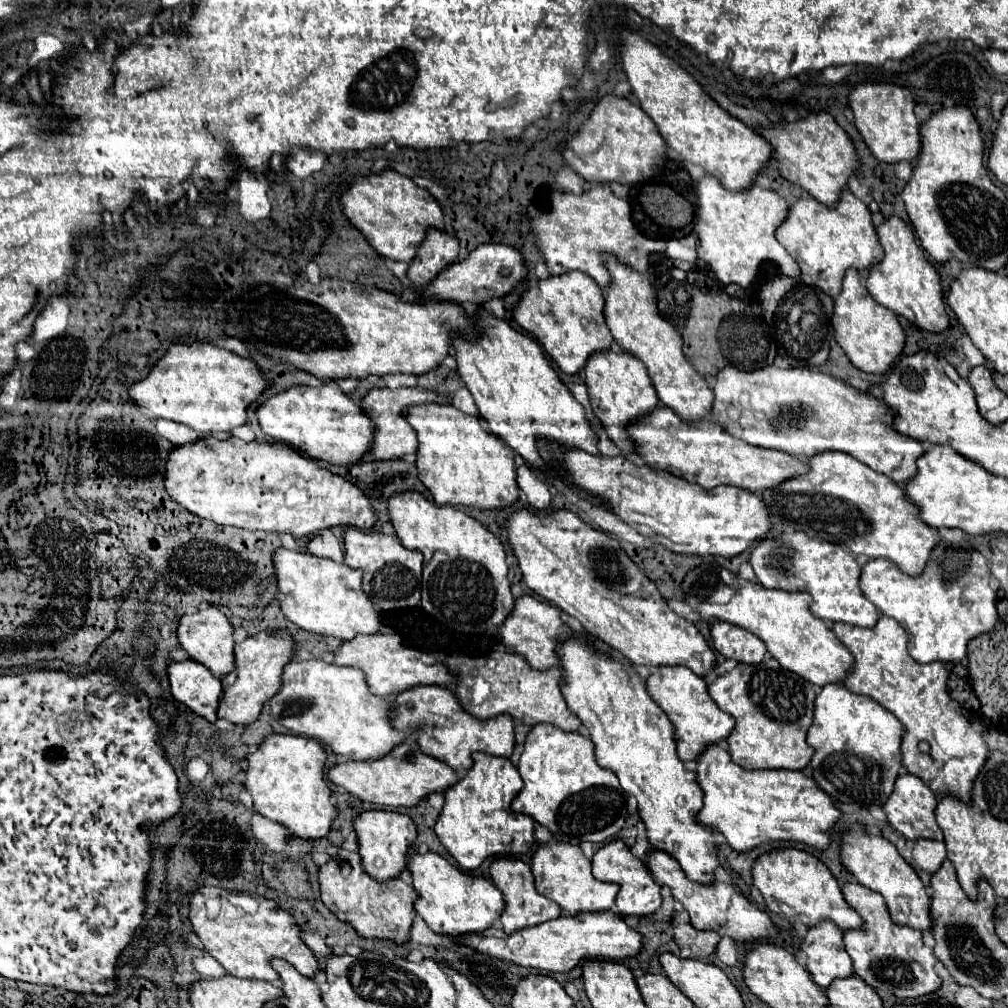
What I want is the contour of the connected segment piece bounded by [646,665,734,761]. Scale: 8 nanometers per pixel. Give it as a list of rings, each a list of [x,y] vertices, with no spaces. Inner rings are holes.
[[[658,667],[646,681],[648,695],[656,701],[660,709],[674,721],[676,725],[676,741],[678,755],[682,761],[696,761],[708,745],[718,745],[726,741],[726,737],[734,729],[734,717],[718,709],[718,705],[708,695],[708,687],[702,677],[694,675],[686,667]]]

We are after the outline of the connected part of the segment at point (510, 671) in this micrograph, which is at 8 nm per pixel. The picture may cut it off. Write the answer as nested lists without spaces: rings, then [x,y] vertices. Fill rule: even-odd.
[[[498,651],[492,653],[492,657],[482,657],[484,669],[482,677],[490,683],[490,695],[482,703],[464,703],[464,709],[470,711],[474,717],[490,719],[502,713],[508,713],[514,717],[514,721],[520,721],[524,725],[538,725],[538,723],[550,723],[564,731],[578,731],[582,721],[568,709],[564,697],[562,697],[562,671],[550,669],[550,671],[536,671],[532,669],[522,655]],[[490,665],[490,673],[488,673]]]

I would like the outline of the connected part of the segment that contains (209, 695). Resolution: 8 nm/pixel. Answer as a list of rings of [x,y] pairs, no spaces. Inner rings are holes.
[[[196,661],[170,663],[168,667],[172,695],[188,705],[194,713],[208,721],[218,721],[218,703],[222,697],[222,681],[210,669]]]

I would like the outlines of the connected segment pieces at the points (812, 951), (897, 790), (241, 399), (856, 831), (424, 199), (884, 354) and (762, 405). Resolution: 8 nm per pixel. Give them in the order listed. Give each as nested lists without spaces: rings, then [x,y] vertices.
[[[820,921],[818,927],[808,929],[802,951],[808,955],[806,967],[812,979],[826,989],[834,979],[854,975],[852,959],[844,949],[844,933],[832,921]]]
[[[900,775],[898,781],[896,781],[896,787],[894,787],[894,793],[890,795],[890,799],[886,801],[884,805],[884,811],[890,819],[890,825],[902,833],[904,837],[908,839],[920,839],[920,837],[926,837],[926,839],[938,839],[942,841],[942,829],[938,827],[936,823],[936,815],[934,815],[934,809],[938,805],[938,799],[936,795],[916,777],[916,775]]]
[[[174,343],[170,351],[158,361],[158,365],[152,367],[150,375],[130,387],[130,397],[140,407],[148,409],[154,417],[170,419],[176,423],[182,423],[190,429],[200,431],[202,435],[210,435],[216,431],[232,431],[234,427],[240,427],[246,423],[246,409],[272,385],[262,373],[262,369],[252,361],[244,359],[232,351],[226,351],[222,347],[216,347],[212,343],[192,343],[192,345],[180,345]]]
[[[854,825],[850,833],[842,835],[842,863],[866,889],[876,891],[884,897],[894,923],[918,931],[932,929],[930,897],[926,893],[926,887],[922,885],[916,871],[900,857],[900,853],[890,841],[886,841],[884,837],[872,837],[866,831],[862,831],[860,825]]]
[[[384,171],[382,175],[360,177],[342,195],[342,207],[352,225],[356,225],[368,239],[368,243],[382,255],[394,261],[410,263],[416,257],[418,245],[424,241],[428,229],[444,231],[444,213],[438,201],[412,179],[396,173]]]
[[[856,269],[846,271],[840,297],[834,299],[832,327],[836,343],[844,349],[854,367],[858,367],[864,373],[886,373],[894,365],[894,361],[902,355],[906,345],[906,335],[896,313],[878,305],[870,297],[866,285],[862,283],[862,275]]]
[[[728,365],[716,377],[714,395],[712,415],[716,421],[750,445],[778,449],[802,459],[824,451],[842,451],[898,485],[906,485],[916,475],[916,459],[924,455],[920,441],[892,427],[894,413],[888,405],[820,371],[766,367],[748,373]]]

